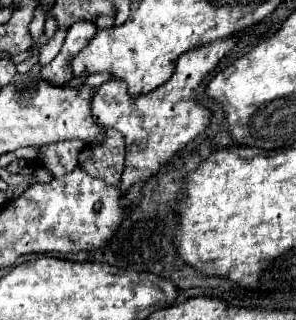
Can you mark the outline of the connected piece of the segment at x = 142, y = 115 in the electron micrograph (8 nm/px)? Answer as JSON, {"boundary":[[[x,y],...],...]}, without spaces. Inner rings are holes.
{"boundary":[[[235,38],[223,42],[211,42],[199,50],[189,50],[177,62],[173,76],[159,88],[139,98],[127,98],[123,82],[107,80],[97,88],[91,98],[91,114],[97,126],[115,128],[125,138],[125,170],[121,176],[119,192],[125,194],[131,186],[149,180],[157,170],[173,158],[181,148],[185,148],[193,138],[197,138],[209,124],[211,112],[195,102],[195,90],[203,78],[215,70],[219,58],[235,46]]]}

